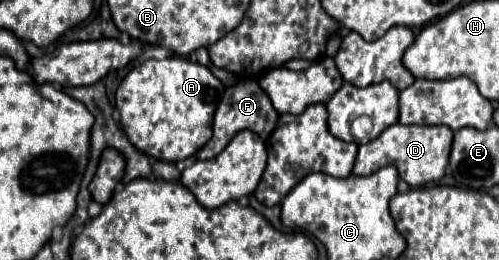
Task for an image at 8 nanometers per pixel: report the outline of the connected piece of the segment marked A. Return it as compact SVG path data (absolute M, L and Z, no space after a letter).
M167 57L167 59L147 59L141 65L133 67L117 89L115 105L121 113L121 127L127 139L139 151L159 161L175 163L193 157L211 139L213 113L221 101L221 95L223 85L207 67L183 57Z

